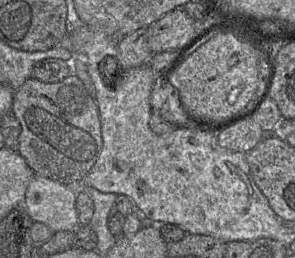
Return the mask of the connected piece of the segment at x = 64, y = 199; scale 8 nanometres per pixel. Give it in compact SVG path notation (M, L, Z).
M34 175L25 193L23 208L32 221L43 223L54 232L74 231L79 226L76 195L75 189L67 185L42 176Z

